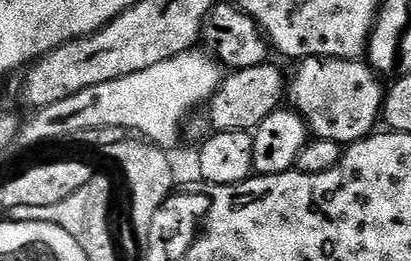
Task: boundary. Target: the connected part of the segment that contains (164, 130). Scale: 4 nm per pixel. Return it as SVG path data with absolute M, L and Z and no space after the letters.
M203 51L173 55L165 63L156 63L137 75L125 75L125 79L113 79L109 83L97 83L56 105L38 110L32 121L22 122L17 133L18 144L35 145L38 141L55 141L58 137L73 135L79 129L89 127L121 127L158 145L164 151L179 141L183 125L179 120L195 108L206 106L219 83L224 70L214 57Z

